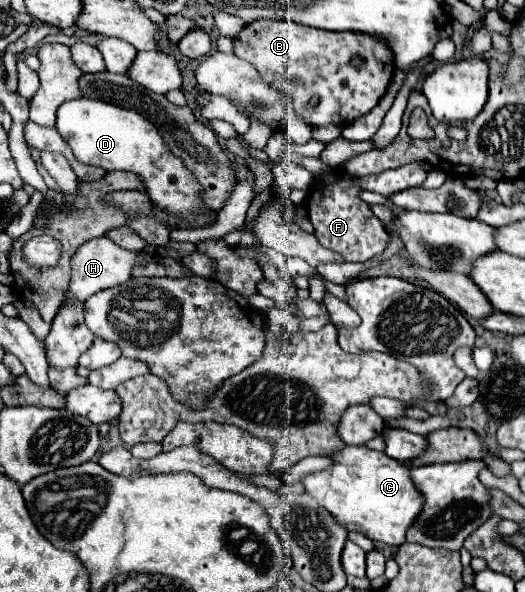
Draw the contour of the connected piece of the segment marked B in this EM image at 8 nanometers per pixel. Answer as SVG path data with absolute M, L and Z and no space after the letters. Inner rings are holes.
M260 19L244 27L234 39L234 55L252 63L266 83L290 93L294 111L314 127L328 123L344 127L366 115L386 93L394 73L392 51L376 37L352 31L322 31L278 19ZM354 55L362 57L360 67L352 63ZM312 61L316 75L326 79L328 85L328 93L320 95L320 103L314 107L316 111L312 111L312 105L308 103L312 97Z

